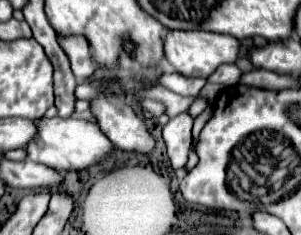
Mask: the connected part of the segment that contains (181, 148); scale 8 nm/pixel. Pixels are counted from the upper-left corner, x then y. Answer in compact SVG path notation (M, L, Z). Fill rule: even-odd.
M180 113L172 117L164 129L162 137L168 147L168 157L174 169L180 169L188 163L188 153L192 145L192 117L188 113Z

